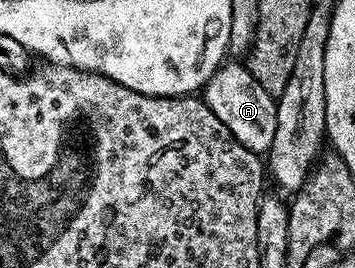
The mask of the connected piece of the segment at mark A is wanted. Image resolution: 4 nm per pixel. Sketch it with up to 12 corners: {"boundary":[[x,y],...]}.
{"boundary":[[221,64],[202,99],[250,151],[267,154],[276,98],[247,64]]}

